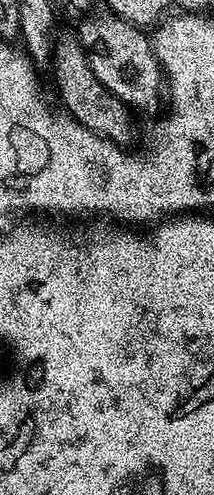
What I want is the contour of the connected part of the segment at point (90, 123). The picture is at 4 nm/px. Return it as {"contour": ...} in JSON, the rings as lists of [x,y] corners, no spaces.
{"contour":[[[77,37],[64,38],[55,43],[55,53],[51,61],[51,69],[56,69],[56,90],[60,93],[60,102],[68,109],[67,117],[71,119],[77,126],[82,126],[89,130],[92,134],[96,134],[99,138],[104,138],[107,142],[112,142],[113,145],[124,148],[127,147],[127,142],[132,138],[132,118],[129,107],[124,103],[119,102],[101,82],[96,79],[94,72],[88,63],[88,55]]]}

